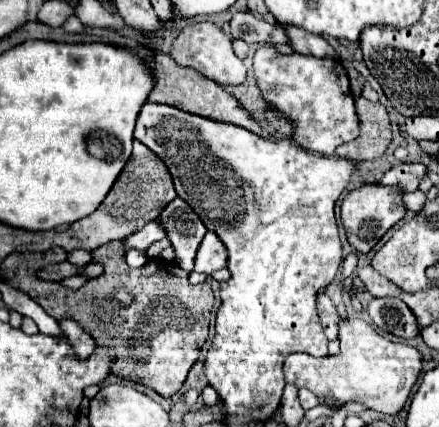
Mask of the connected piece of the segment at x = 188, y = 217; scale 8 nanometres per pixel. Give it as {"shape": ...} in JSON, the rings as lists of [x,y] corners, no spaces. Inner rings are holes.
{"shape":[[[179,196],[169,202],[163,212],[157,218],[167,232],[167,238],[171,240],[171,246],[175,250],[175,262],[191,272],[193,270],[193,258],[201,244],[201,238],[205,236],[205,226],[201,218],[193,212],[193,208],[183,202]]]}

